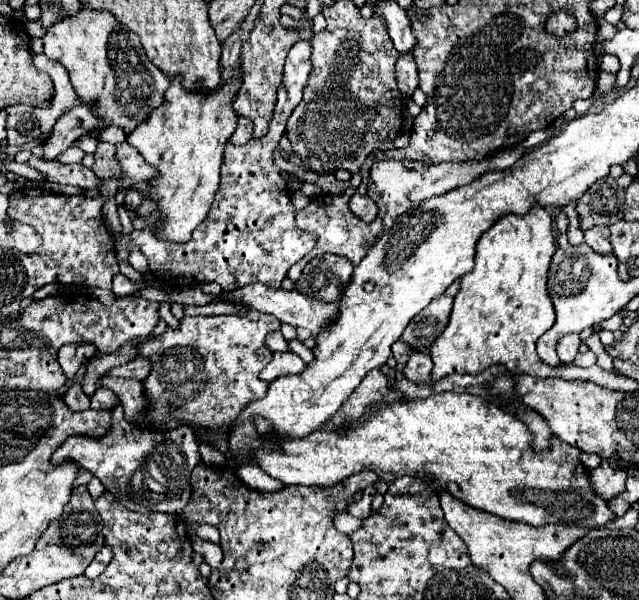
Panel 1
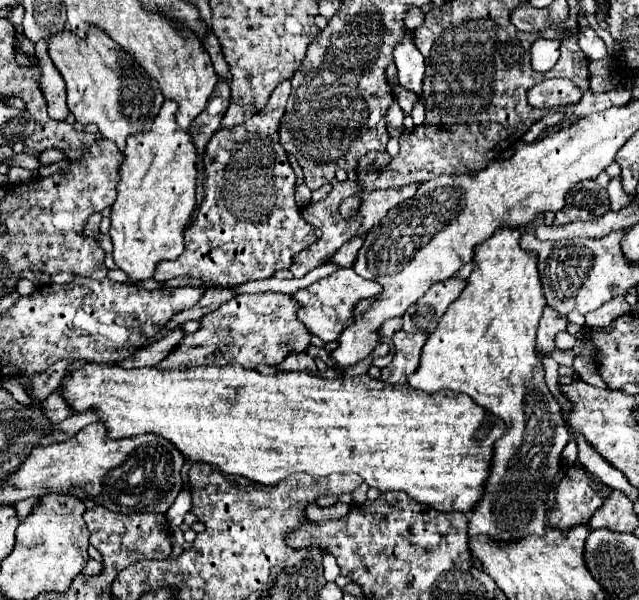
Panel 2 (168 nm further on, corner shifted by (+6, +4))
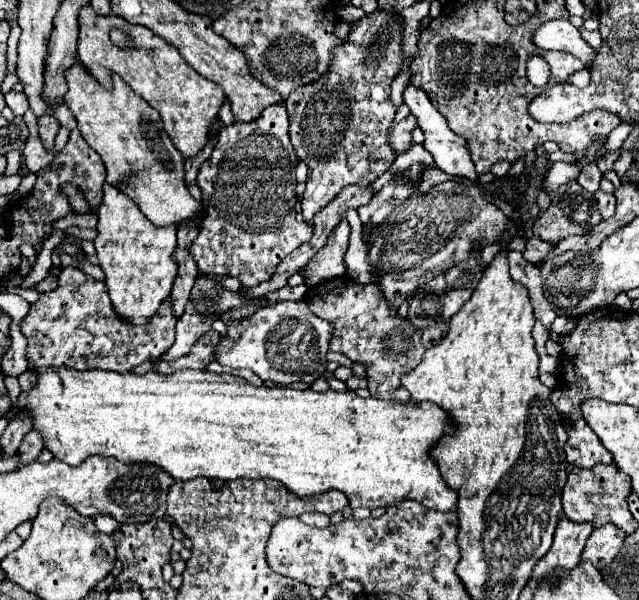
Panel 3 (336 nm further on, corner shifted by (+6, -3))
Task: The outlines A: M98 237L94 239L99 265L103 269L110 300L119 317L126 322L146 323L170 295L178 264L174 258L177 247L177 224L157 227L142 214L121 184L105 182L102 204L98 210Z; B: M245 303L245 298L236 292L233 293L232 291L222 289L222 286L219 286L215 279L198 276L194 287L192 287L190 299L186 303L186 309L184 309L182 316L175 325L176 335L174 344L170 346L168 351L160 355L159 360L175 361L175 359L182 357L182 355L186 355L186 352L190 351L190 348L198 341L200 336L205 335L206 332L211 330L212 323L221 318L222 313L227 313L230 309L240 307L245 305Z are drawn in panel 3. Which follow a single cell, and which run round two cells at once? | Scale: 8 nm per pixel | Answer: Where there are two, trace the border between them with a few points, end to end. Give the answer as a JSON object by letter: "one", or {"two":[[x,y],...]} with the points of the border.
{"A":"one","B":"one"}

